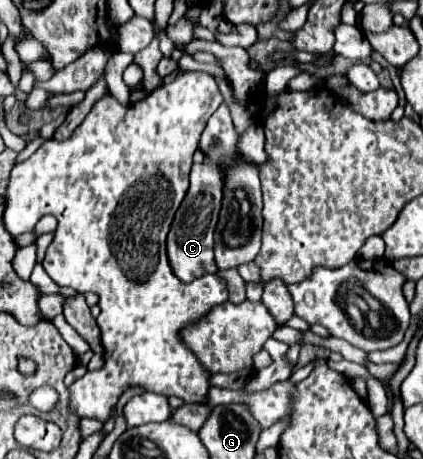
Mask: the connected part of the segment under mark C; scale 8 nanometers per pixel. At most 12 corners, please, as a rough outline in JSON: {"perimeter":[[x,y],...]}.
{"perimeter":[[193,164],[191,186],[167,236],[175,276],[219,270],[213,232],[223,172]]}

